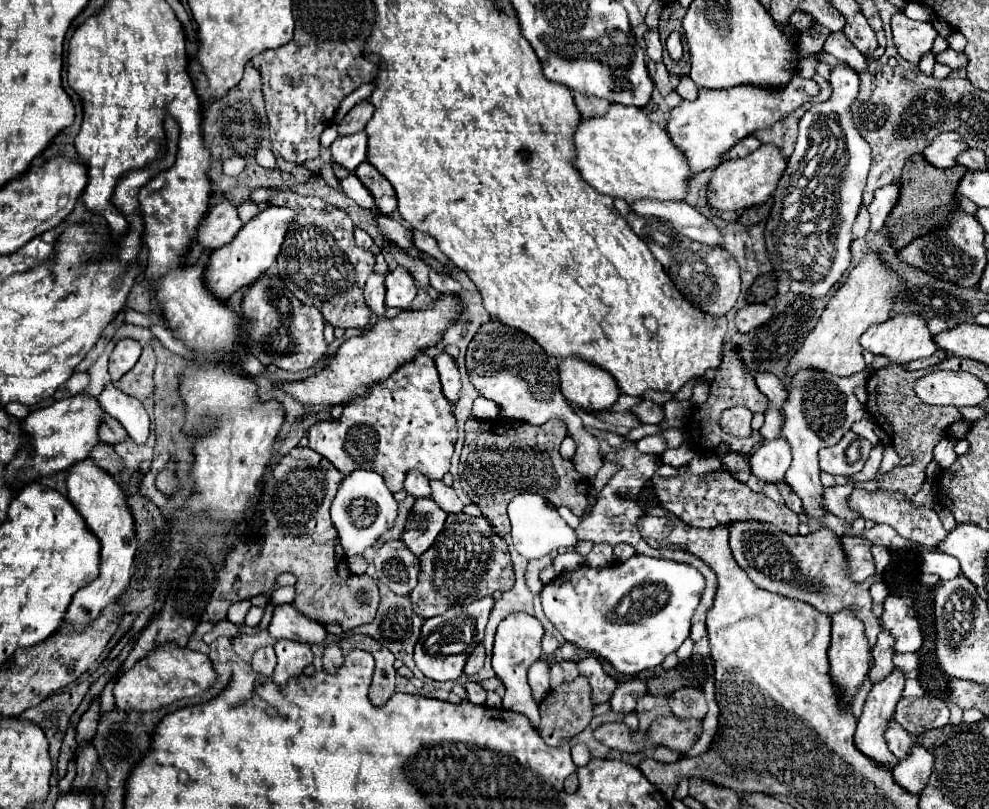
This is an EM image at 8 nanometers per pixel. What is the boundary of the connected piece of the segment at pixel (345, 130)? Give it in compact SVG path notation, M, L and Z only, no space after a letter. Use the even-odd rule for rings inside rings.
M361 100L361 102L355 104L355 106L347 112L347 116L341 120L341 124L339 124L339 134L345 136L345 134L355 134L355 132L363 130L363 128L367 126L367 122L371 120L373 112L375 112L373 104L367 102L367 100Z

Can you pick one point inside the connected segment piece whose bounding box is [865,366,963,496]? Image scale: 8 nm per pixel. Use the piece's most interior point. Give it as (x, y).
(915, 428)

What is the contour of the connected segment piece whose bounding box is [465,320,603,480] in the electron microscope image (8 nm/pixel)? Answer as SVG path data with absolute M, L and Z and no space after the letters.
M491 320L483 324L471 340L465 364L475 390L487 400L493 400L501 408L499 414L503 418L515 418L535 426L545 424L551 418L561 418L569 428L569 436L577 442L577 452L573 456L575 470L589 480L595 478L597 470L603 466L603 458L599 456L599 442L595 436L585 432L581 418L573 412L571 404L561 394L557 358L549 356L531 336L523 334L521 330L509 328L499 320Z

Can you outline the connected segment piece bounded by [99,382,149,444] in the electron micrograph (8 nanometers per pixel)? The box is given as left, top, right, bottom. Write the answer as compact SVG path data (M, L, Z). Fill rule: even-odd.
M109 382L99 394L99 404L109 416L117 418L123 424L135 444L145 444L149 438L149 416L139 400L123 394Z

